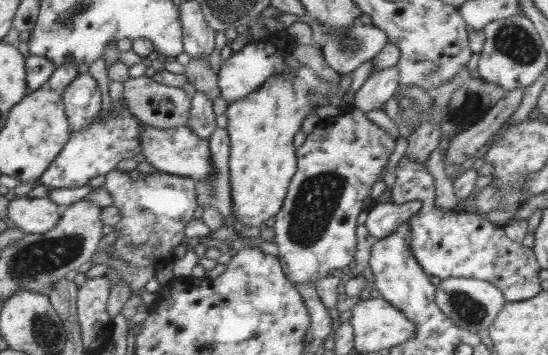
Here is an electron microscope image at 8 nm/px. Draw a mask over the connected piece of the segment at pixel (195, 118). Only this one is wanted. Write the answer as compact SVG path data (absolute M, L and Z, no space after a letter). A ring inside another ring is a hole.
M196 91L190 99L191 108L189 109L189 119L187 127L200 139L209 139L212 132L216 129L216 115L212 109L212 100L203 92Z

